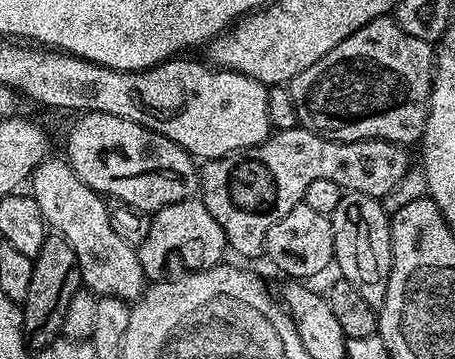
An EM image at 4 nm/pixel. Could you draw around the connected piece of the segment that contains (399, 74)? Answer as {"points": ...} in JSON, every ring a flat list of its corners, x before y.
{"points":[[393,18,371,19,368,25,340,41,320,61,308,65,288,86,296,105,299,127,307,127,325,139,351,143,361,139,383,139,399,145,417,144,426,128,430,86,434,83,436,51,420,37,406,35]]}

